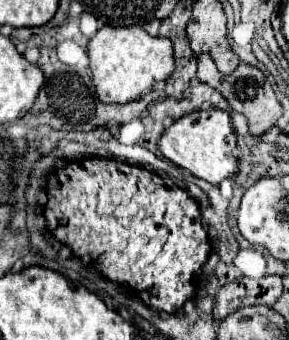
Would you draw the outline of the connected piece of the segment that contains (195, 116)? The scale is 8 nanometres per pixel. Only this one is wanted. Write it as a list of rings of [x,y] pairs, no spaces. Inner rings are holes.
[[[218,108],[198,110],[182,116],[170,128],[166,128],[164,136],[160,138],[160,152],[170,162],[210,184],[220,184],[222,180],[234,178],[238,174],[236,150],[238,150],[238,140],[234,134],[234,126],[230,122],[230,114]]]

